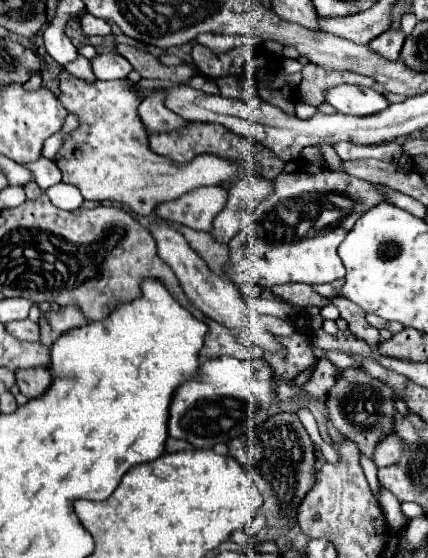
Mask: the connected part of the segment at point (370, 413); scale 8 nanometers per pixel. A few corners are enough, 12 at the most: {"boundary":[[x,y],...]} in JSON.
{"boundary":[[344,369],[322,399],[326,419],[374,459],[394,433],[394,389]]}

